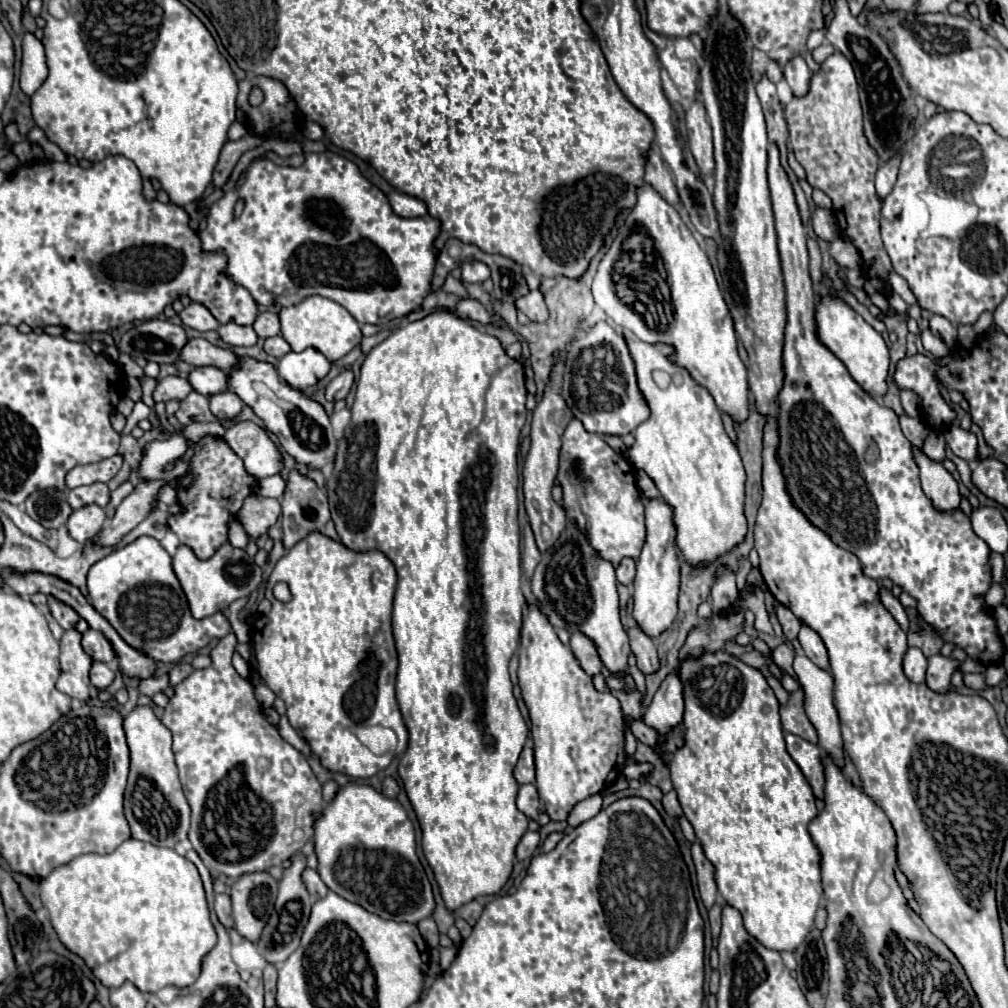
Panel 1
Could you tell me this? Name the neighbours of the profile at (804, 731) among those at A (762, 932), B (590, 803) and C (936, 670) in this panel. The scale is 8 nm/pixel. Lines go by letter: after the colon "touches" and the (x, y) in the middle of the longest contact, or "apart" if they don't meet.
A: touches (780, 718)
B: apart
C: apart

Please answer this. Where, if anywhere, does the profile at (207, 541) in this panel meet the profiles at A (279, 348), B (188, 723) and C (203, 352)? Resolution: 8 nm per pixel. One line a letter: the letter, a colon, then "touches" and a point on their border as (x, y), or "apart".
A: apart
B: apart
C: apart

